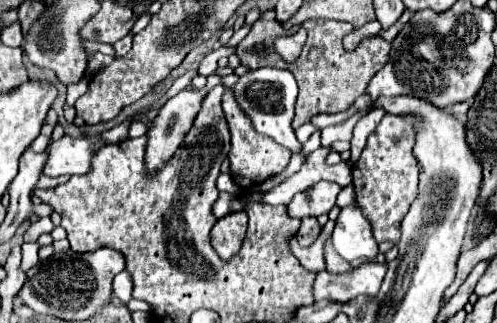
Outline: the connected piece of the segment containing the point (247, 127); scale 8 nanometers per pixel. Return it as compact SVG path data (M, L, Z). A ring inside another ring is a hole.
M232 89L224 91L224 99L222 99L222 109L230 127L230 135L232 135L232 149L230 149L230 175L234 179L234 183L238 183L242 189L250 189L252 185L264 183L270 177L282 173L288 163L290 163L290 149L278 145L272 137L260 135L254 131L254 127L250 125L250 119L242 113L242 109L238 109Z

